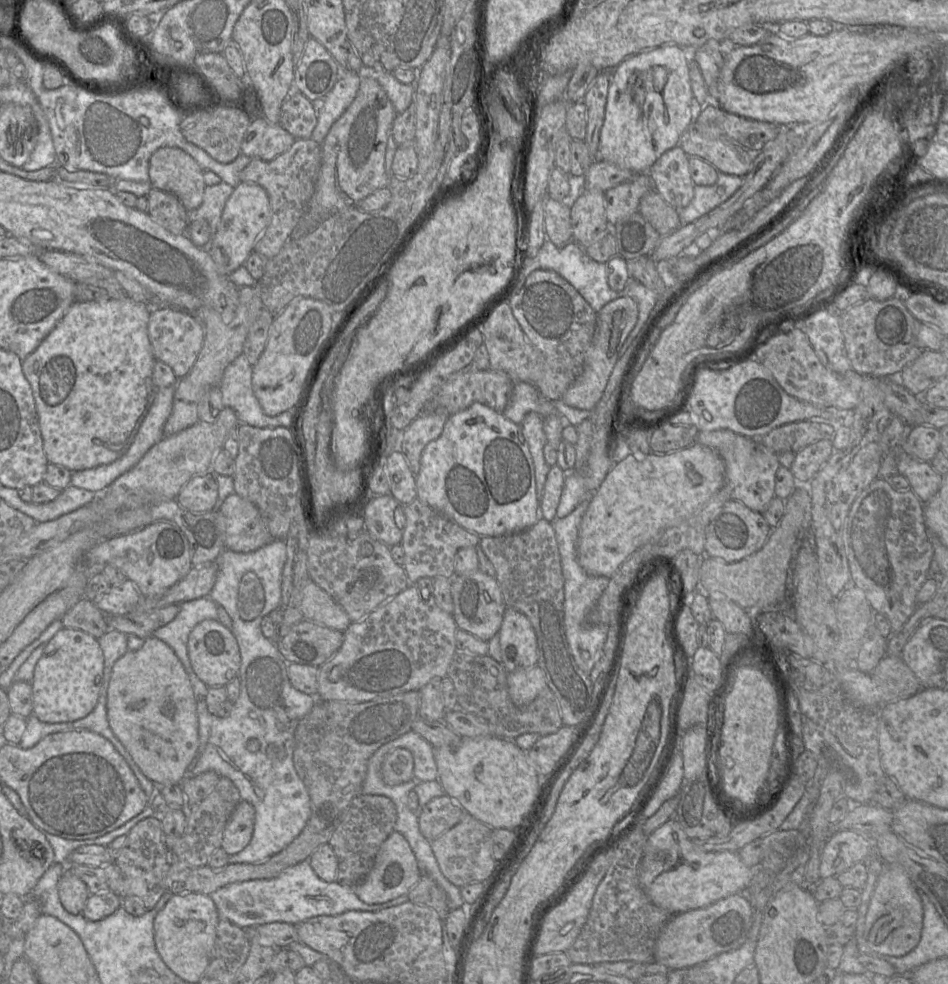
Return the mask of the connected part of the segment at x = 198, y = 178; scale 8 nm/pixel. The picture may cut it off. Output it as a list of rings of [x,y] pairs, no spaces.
[[[159,148],[149,160],[152,187],[177,196],[187,211],[203,202],[206,187],[203,173],[198,163],[180,148]]]

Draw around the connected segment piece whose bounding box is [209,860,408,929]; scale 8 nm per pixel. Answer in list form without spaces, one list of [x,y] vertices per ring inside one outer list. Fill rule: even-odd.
[[[308,860],[288,867],[275,878],[232,883],[209,896],[218,910],[219,919],[227,919],[243,929],[273,922],[297,925],[313,917],[335,916],[348,911],[377,912],[408,901],[408,896],[402,895],[382,904],[366,904],[354,893],[353,887],[320,879]]]

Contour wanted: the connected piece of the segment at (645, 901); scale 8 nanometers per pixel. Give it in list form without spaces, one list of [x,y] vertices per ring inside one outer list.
[[[640,822],[638,828],[614,848],[614,858],[594,894],[587,921],[575,942],[565,952],[572,964],[594,966],[620,961],[646,963],[654,959],[657,937],[672,915],[654,905],[639,882],[639,867],[647,837]]]

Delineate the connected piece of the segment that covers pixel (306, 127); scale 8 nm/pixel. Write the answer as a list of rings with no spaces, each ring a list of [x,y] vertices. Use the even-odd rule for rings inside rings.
[[[293,90],[281,106],[280,125],[296,140],[310,139],[318,120],[318,105]]]

